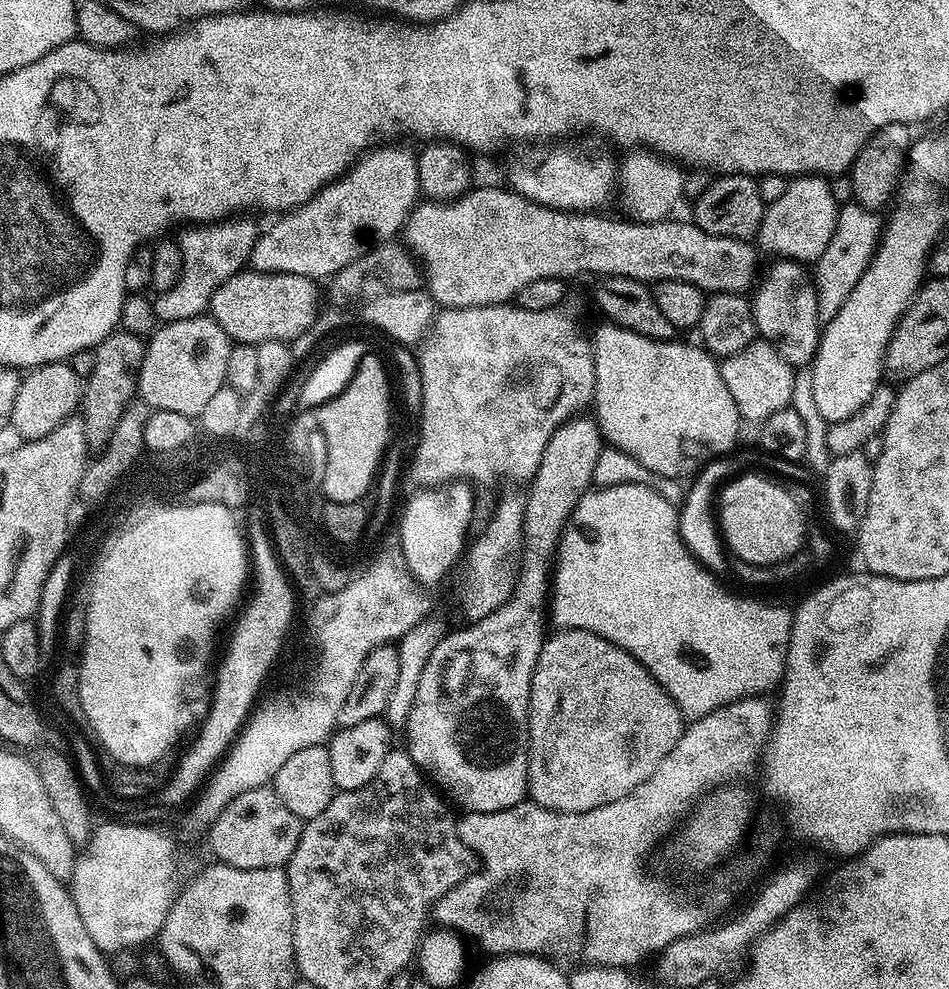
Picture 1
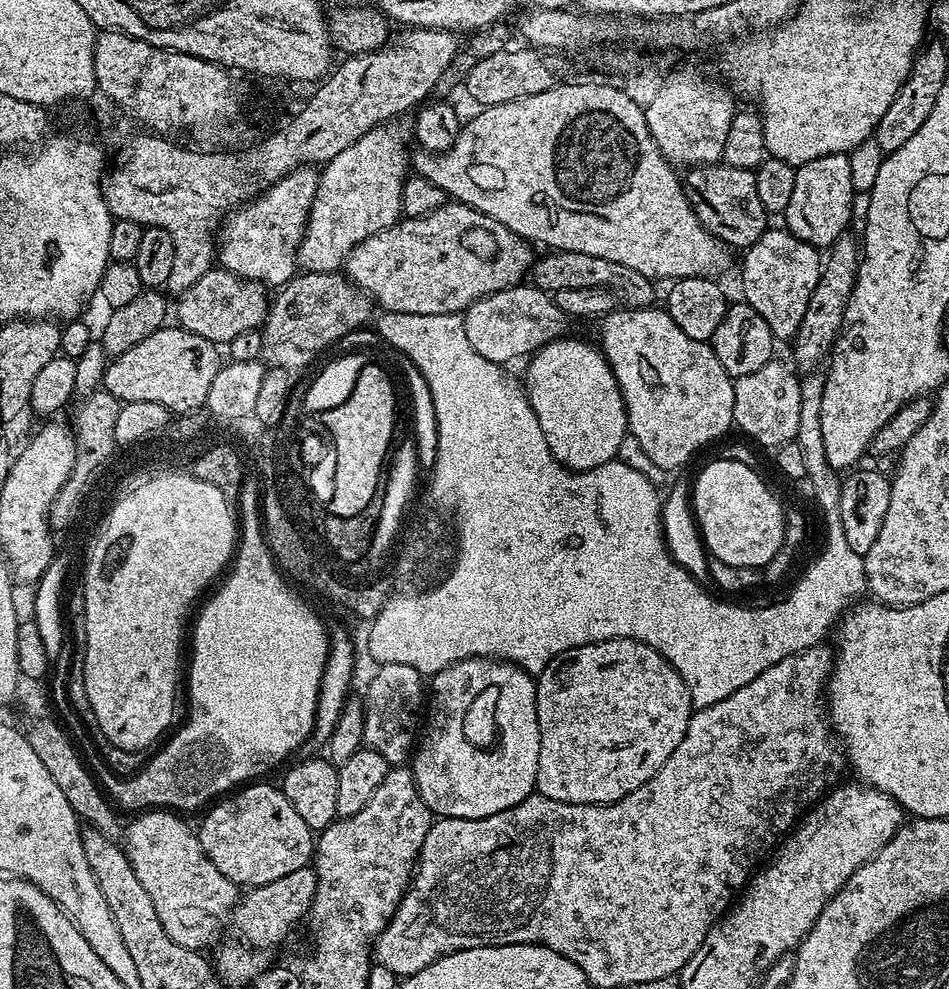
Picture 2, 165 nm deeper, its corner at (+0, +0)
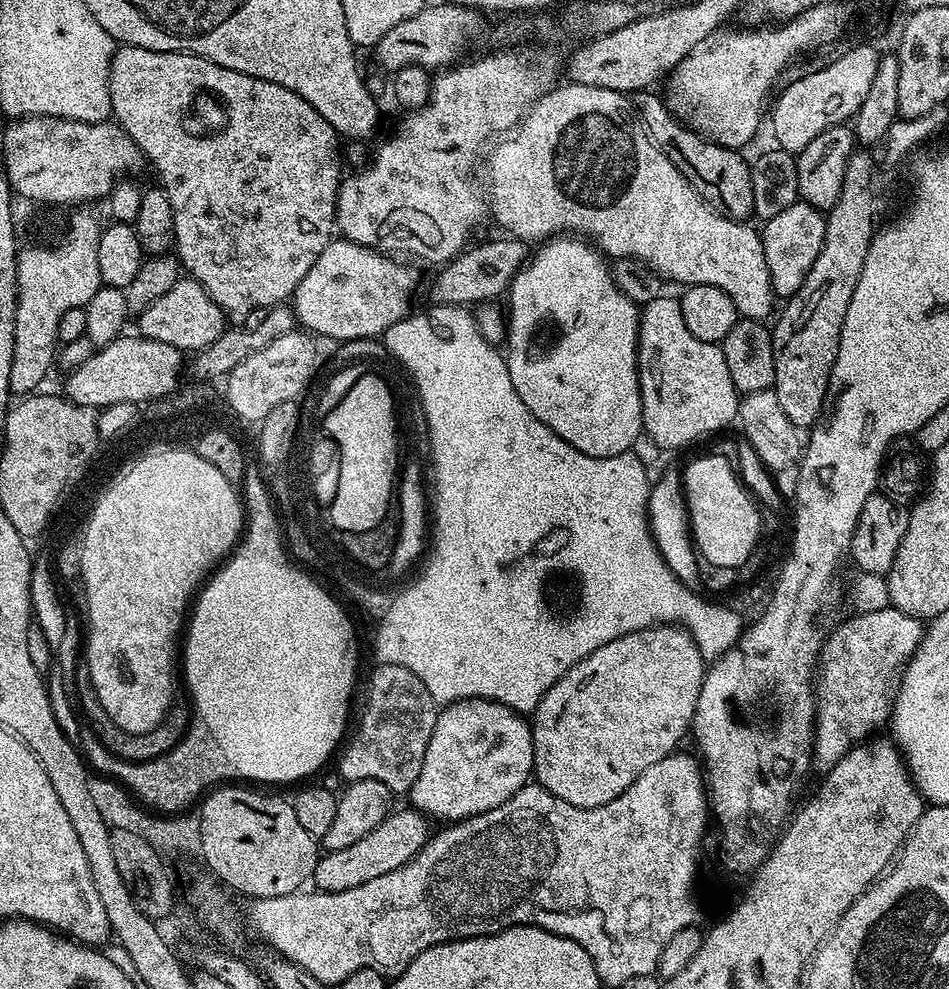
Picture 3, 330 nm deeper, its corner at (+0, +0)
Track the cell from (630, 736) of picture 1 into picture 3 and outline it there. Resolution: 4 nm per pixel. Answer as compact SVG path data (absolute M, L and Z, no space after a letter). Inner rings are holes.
M657 624L654 628L643 628L637 632L628 632L622 638L614 638L614 642L606 642L606 646L598 646L598 650L594 650L594 654L582 658L582 662L578 662L573 668L566 670L566 674L562 674L562 678L558 678L558 682L554 686L550 686L550 690L540 699L540 705L536 707L535 712L531 713L530 727L534 746L532 771L535 783L550 790L550 794L562 798L562 802L570 802L570 806L597 808L606 806L606 802L614 802L614 798L618 798L624 793L639 776L646 774L646 770L650 770L650 766L654 766L654 762L662 762L662 758L672 755L681 747L680 739L689 735L692 726L705 671L706 661L698 650L696 639L683 626Z

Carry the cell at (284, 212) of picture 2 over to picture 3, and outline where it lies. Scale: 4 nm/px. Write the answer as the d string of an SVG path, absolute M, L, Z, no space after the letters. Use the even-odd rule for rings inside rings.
M117 47L110 62L110 106L115 123L124 129L124 133L140 147L141 157L152 163L154 171L160 175L159 187L163 188L170 206L174 210L174 245L183 271L191 279L197 280L206 290L206 294L224 311L225 317L232 322L247 321L254 310L269 309L287 301L292 292L306 278L306 270L314 266L318 254L326 250L328 243L334 239L336 227L336 199L340 193L340 160L336 157L336 131L306 102L306 98L298 98L294 90L286 90L286 86L278 86L278 82L266 82L262 78L254 78L250 74L242 74L238 70L230 70L226 66L218 66L201 56L189 52L159 52L145 48Z

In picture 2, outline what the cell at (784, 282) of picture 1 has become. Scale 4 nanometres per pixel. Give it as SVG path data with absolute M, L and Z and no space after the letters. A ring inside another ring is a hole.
M766 230L743 253L744 296L743 299L770 326L777 341L791 341L802 326L806 306L810 306L812 291L818 286L822 275L821 253L806 241L800 240L787 230Z

